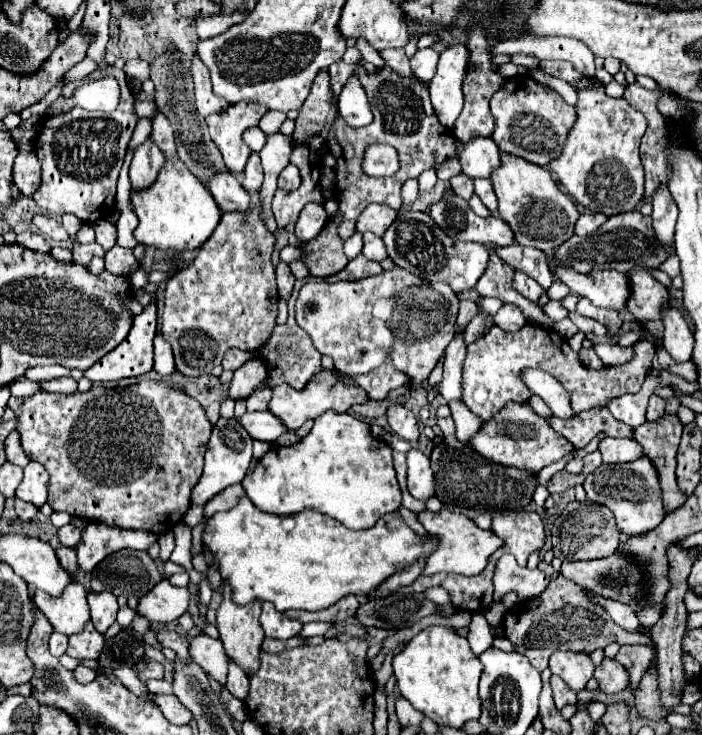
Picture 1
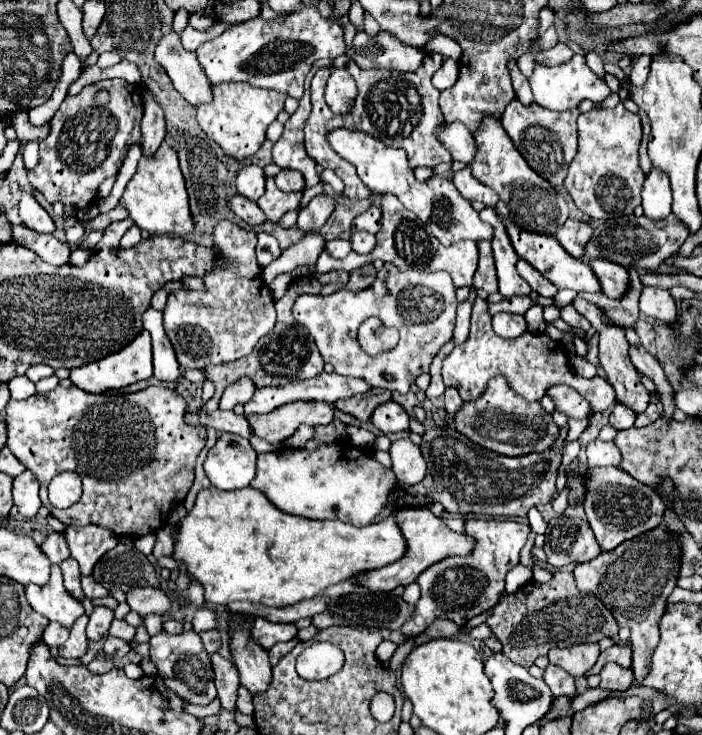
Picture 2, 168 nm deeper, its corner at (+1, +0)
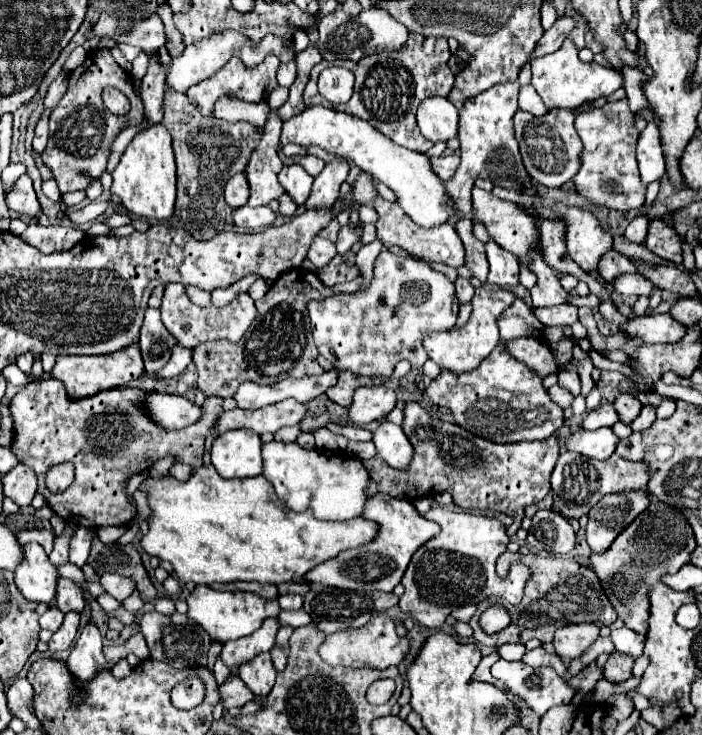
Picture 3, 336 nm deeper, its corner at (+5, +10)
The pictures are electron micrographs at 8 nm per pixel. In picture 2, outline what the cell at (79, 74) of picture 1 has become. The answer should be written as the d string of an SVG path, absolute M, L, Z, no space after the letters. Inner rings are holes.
M105 52L99 55L96 65L101 69L111 67L121 61L121 56L117 52Z

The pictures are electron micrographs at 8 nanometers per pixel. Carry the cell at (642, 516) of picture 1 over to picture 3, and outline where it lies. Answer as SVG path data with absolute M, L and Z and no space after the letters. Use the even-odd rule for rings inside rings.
M641 492L607 494L591 512L587 522L587 544L593 554L609 550L613 540L649 506Z

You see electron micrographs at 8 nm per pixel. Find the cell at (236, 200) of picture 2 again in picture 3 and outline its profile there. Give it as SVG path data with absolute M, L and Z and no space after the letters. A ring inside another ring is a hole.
M241 206L241 210L233 212L233 218L239 228L255 232L255 230L271 226L275 220L275 212L269 206L257 206L257 208Z

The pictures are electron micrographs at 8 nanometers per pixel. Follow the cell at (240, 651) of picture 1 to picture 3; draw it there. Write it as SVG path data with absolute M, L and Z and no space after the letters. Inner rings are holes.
M269 652L259 654L257 658L239 668L239 678L255 696L267 696L275 684L275 676L277 670L273 668Z

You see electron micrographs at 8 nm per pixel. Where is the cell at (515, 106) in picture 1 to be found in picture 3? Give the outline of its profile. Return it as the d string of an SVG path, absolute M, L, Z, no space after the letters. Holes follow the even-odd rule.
M517 110L515 114L515 138L521 148L523 164L535 184L543 186L563 186L573 180L577 174L581 160L579 154L583 150L581 140L573 128L575 112L573 110L551 110L543 118L535 118L529 112Z

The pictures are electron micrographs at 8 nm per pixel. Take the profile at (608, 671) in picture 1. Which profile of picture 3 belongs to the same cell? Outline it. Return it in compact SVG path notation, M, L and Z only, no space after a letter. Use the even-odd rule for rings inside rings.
M613 652L607 660L607 664L603 666L603 674L605 674L605 680L609 682L625 682L633 676L633 658L627 656L627 654L619 654L619 652Z

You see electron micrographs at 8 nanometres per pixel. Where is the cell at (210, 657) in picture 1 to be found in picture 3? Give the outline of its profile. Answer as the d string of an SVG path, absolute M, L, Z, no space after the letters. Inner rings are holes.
M231 674L231 678L219 688L221 696L223 696L223 706L225 710L235 710L235 708L243 708L247 702L253 700L253 692L247 690L247 686L239 680L237 674Z

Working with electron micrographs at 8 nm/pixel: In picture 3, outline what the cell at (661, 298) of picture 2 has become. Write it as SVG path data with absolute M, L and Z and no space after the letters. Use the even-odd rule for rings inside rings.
M621 274L613 280L613 288L621 296L649 296L655 286L639 274Z

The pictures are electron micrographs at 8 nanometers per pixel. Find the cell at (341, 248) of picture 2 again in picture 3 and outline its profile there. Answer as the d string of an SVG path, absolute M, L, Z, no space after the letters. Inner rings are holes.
M317 236L313 242L311 242L311 248L307 252L307 260L315 266L315 268L323 268L337 252L333 250L333 242L327 240L327 238L321 238Z

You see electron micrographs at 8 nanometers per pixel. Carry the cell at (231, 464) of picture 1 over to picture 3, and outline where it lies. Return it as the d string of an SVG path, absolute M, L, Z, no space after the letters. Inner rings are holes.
M229 430L215 438L211 464L223 478L249 478L263 472L261 438L253 430Z

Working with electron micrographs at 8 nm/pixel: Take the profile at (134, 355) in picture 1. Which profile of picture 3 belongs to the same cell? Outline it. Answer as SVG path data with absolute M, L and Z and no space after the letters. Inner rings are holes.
M137 344L119 350L117 354L105 354L105 356L57 356L55 366L51 370L51 378L61 380L65 384L67 396L77 398L89 398L97 392L111 390L125 386L131 380L137 380L143 374L143 360L141 352L137 350Z

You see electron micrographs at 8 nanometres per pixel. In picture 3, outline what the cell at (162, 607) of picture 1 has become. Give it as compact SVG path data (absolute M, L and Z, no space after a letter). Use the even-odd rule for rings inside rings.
M101 574L99 584L103 586L103 590L107 594L111 594L119 602L123 602L135 590L133 580L125 578L125 576L119 576L119 574Z

